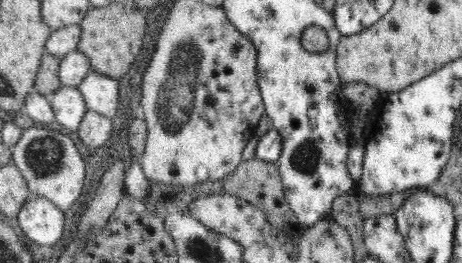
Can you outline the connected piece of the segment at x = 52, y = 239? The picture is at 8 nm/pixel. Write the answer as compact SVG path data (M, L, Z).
M31 195L19 212L19 226L37 245L53 245L63 237L64 211L47 198Z

